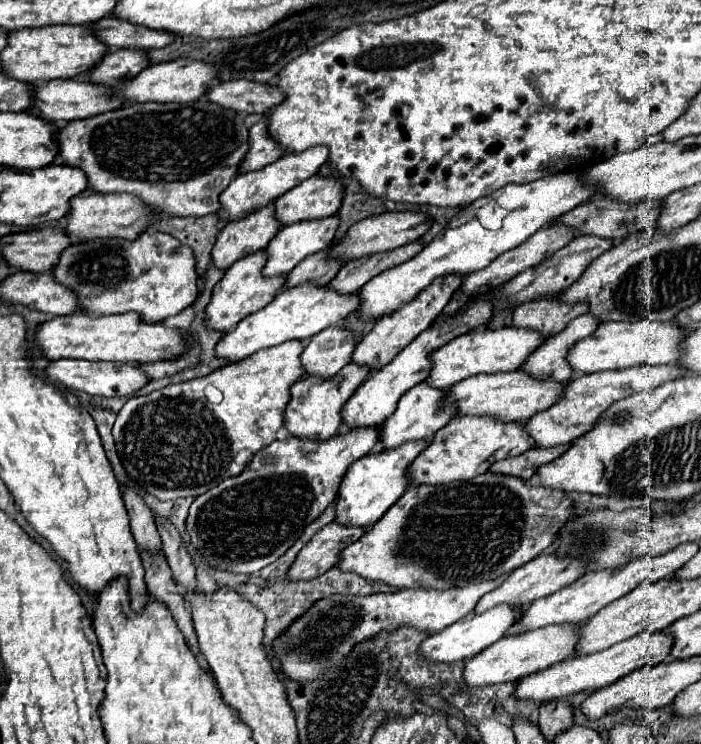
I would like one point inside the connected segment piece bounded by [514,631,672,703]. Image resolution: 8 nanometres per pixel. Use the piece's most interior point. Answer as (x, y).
(588, 673)

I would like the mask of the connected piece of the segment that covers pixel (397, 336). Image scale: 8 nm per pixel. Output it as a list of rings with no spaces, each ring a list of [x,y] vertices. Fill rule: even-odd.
[[[448,275],[448,277],[440,277],[436,279],[430,287],[424,289],[424,293],[418,295],[418,299],[406,303],[404,307],[400,307],[394,315],[382,317],[380,323],[374,325],[374,329],[362,337],[362,341],[356,345],[350,363],[368,367],[370,373],[380,371],[382,367],[386,367],[408,343],[412,343],[424,329],[428,329],[432,325],[432,321],[436,319],[436,315],[442,311],[442,307],[450,301],[450,297],[458,291],[460,287],[460,275]]]

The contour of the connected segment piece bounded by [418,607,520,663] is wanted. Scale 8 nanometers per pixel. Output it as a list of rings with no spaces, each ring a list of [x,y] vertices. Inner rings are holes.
[[[494,607],[492,611],[486,611],[482,615],[468,615],[456,623],[452,623],[450,627],[442,629],[440,633],[428,635],[422,643],[420,643],[420,655],[426,661],[432,663],[452,663],[452,661],[464,661],[470,659],[474,655],[478,655],[480,651],[484,651],[488,645],[496,643],[500,637],[504,637],[508,633],[508,629],[512,627],[512,623],[518,619],[520,611],[516,611],[514,607]]]

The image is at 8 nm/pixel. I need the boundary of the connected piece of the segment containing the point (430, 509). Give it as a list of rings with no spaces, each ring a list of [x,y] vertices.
[[[484,473],[476,479],[452,481],[440,487],[410,485],[378,523],[374,523],[356,543],[340,551],[336,565],[340,571],[356,573],[368,581],[388,583],[396,589],[452,589],[490,581],[510,575],[514,569],[548,549],[560,523],[570,519],[570,507],[572,501],[564,491],[496,473]]]

